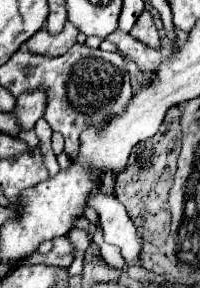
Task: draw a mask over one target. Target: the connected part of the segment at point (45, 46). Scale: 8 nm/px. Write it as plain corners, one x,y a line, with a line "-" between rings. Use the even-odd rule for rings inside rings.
67,22
61,34
51,36
51,34
47,34
45,30
39,30
33,38
29,38
29,40
25,42
25,46
27,46
27,50
29,50
31,54
37,54
37,56
45,56
45,58
61,56
61,54
67,52
67,48
71,48
71,46
69,46
71,34
73,34
73,44
75,44
79,32
77,32
77,28
75,28
71,22

